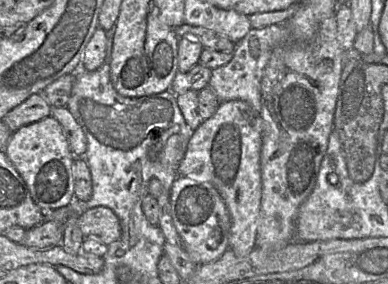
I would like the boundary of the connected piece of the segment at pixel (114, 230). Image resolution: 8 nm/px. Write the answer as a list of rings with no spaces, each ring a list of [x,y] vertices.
[[[104,206],[86,210],[79,218],[79,227],[85,238],[94,238],[107,246],[118,241],[122,234],[119,219]]]

